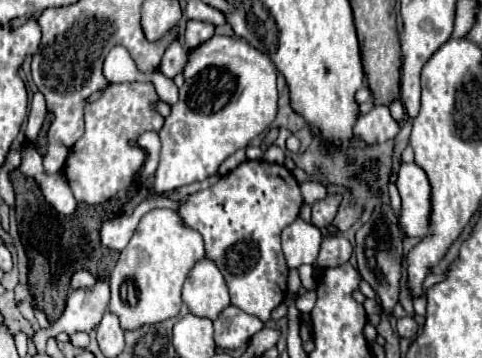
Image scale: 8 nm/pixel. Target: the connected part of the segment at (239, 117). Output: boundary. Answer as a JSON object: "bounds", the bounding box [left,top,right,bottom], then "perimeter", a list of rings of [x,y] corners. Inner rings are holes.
{"bounds":[155,35,277,193],"perimeter":[[[213,35],[205,43],[187,51],[187,65],[183,69],[183,85],[179,87],[179,101],[171,105],[171,115],[159,131],[161,137],[161,159],[155,171],[155,193],[167,193],[189,183],[201,181],[217,173],[221,161],[241,147],[247,147],[261,131],[265,131],[277,115],[277,71],[273,61],[253,49],[247,41]]]}

